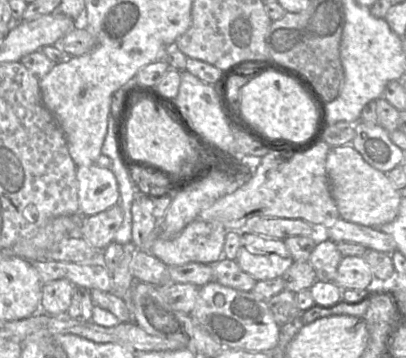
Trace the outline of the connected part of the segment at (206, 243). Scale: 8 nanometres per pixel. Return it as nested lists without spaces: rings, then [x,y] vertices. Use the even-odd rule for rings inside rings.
[[[197,218],[190,222],[174,238],[161,237],[157,233],[150,253],[167,266],[183,265],[190,262],[213,264],[222,257],[226,233],[227,229],[221,223]]]

